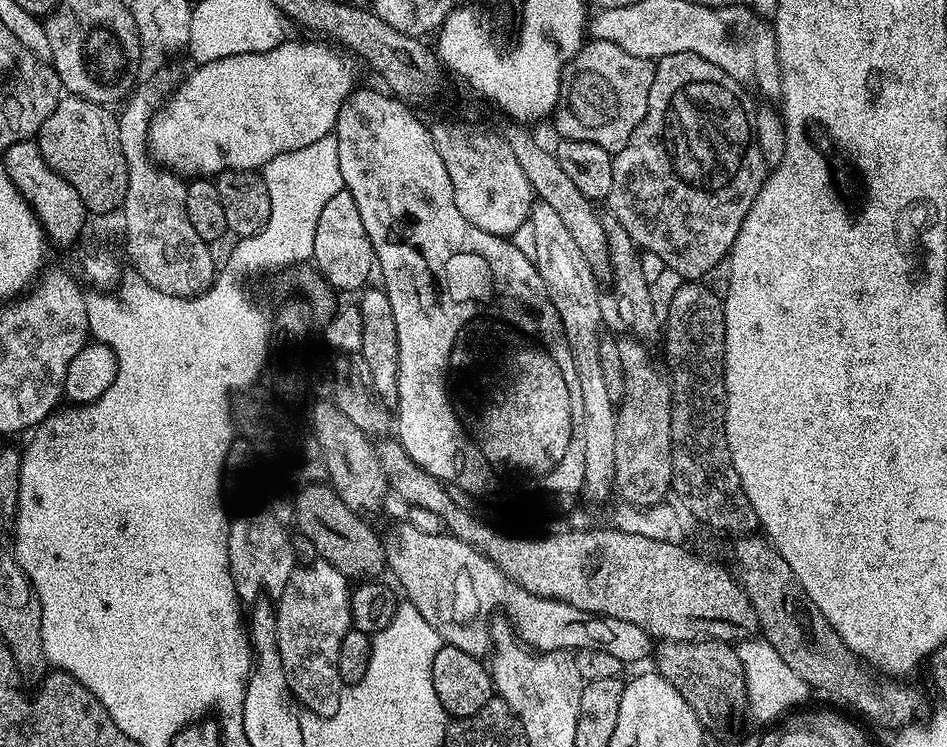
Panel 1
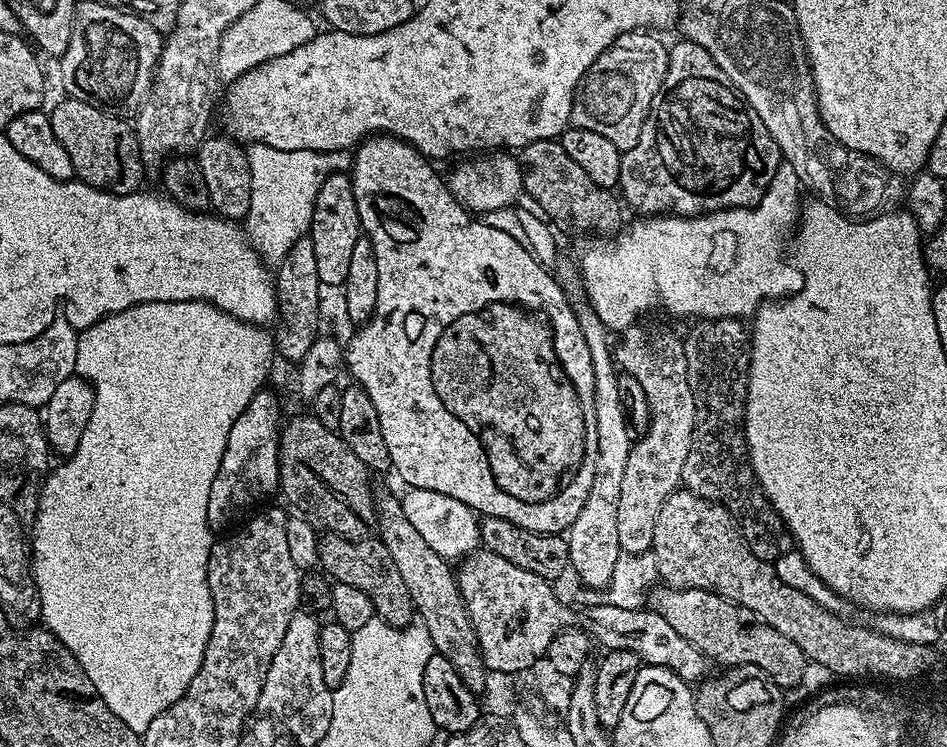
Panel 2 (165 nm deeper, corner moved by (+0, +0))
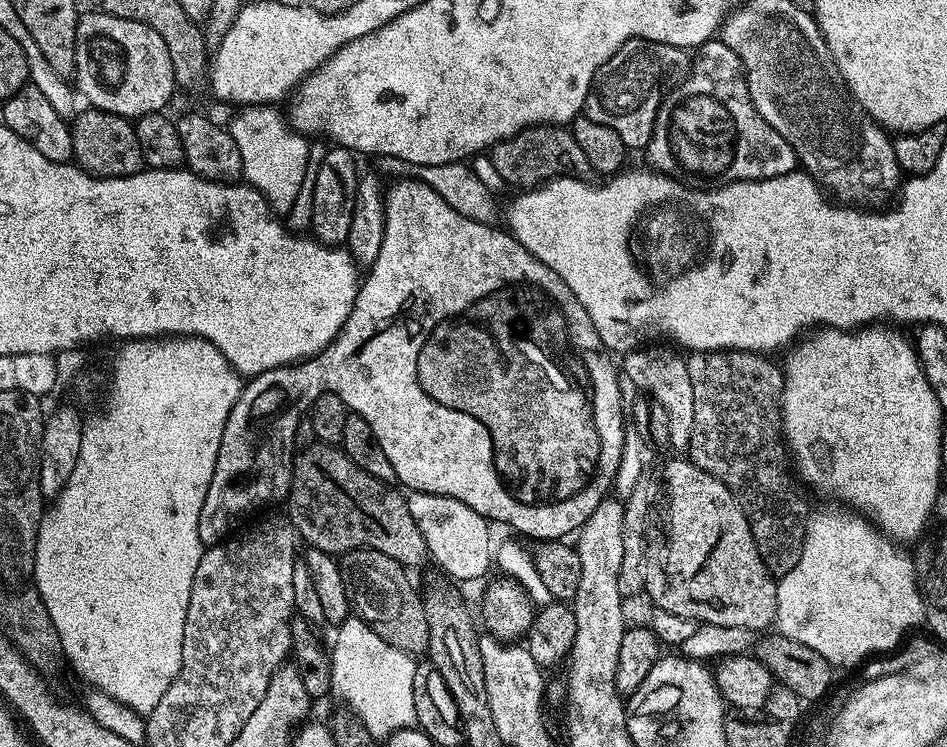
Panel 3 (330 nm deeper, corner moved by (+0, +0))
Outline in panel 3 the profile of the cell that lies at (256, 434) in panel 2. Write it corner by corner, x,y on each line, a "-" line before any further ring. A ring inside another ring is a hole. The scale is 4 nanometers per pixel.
397,179
387,189
384,205
386,235
382,237
382,250
378,250
378,258
367,269
368,277
365,280
363,277
362,283
357,287
354,306
336,339
326,345
317,356
309,356
307,360
286,368
266,370
251,377
241,387
238,402
234,402
230,418
226,418
226,430
222,430
214,478
210,478
210,490
206,490
202,514
198,514
198,538
201,545
221,543
233,531
232,523
239,516
248,516
267,504
278,503
279,500
280,503
287,501
290,472
286,465
294,456
293,425
299,423
323,392
338,394
349,413
361,416
370,426
370,430
374,430
378,446
382,446
386,458
390,458
390,466
394,466
397,481
405,489
458,499
484,516
487,521
497,520
500,524
509,524
514,531
521,532
524,536
533,536
536,542
568,538
572,531
573,535
583,528
590,514
594,514
594,510
598,510
601,502
613,491
616,471
622,458
626,419
624,396
620,393
622,380
618,375
617,365
612,365
613,357
600,343
598,330
594,330
594,322
590,322
590,314
586,314
582,302
578,302
570,286
566,286
566,282
562,282
562,278
558,278
558,274
554,274
550,266
526,251
511,232
503,227
491,228
492,224
488,222
480,223
463,217
438,193
417,179

